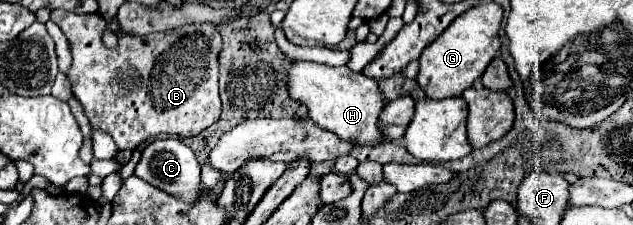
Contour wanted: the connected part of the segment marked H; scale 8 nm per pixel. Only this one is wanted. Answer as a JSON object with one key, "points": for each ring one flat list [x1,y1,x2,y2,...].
{"points":[[295,61,295,65,289,69,287,85,289,95,307,105,309,117,319,127,355,145,381,145,383,133,379,125,379,115,387,101,375,79,369,79,363,73,355,73,345,65,329,67,321,63]]}

